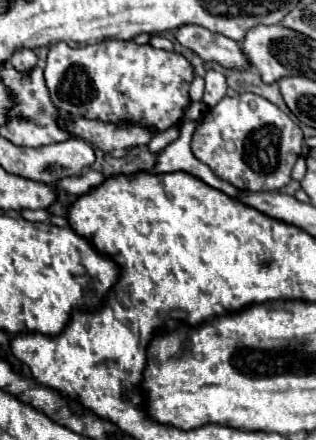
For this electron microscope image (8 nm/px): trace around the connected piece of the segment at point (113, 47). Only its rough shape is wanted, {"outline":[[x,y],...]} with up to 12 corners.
{"outline":[[110,39],[54,43],[44,77],[64,113],[180,123],[194,67]]}

